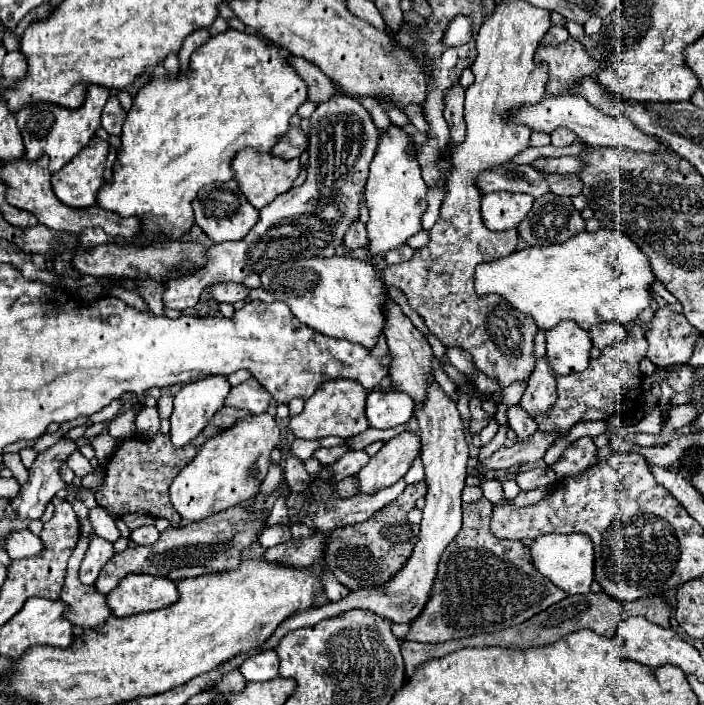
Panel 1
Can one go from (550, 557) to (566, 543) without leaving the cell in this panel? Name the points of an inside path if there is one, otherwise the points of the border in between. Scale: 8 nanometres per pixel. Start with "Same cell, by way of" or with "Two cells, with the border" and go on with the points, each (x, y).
Same cell, by way of (558, 549)

